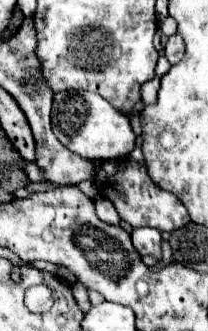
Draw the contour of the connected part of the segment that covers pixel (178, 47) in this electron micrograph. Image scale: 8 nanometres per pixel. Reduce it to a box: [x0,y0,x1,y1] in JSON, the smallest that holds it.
[164,33,184,65]

